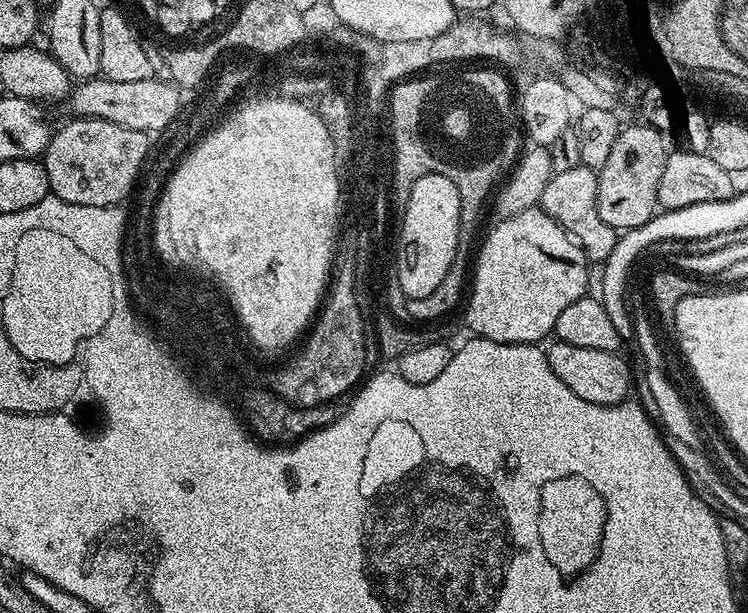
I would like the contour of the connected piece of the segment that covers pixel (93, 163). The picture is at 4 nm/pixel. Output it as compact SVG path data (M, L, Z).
M72 118L69 119L69 121L69 124L64 124L60 129L56 128L55 131L51 133L51 140L42 155L42 163L46 170L46 178L48 179L48 191L51 195L57 196L62 202L70 202L71 204L77 204L78 206L109 207L112 201L119 200L119 198L124 196L124 193L128 191L129 185L134 188L137 187L138 178L136 175L139 174L140 167L143 166L144 159L148 156L148 140L150 140L149 133L139 132L134 129L125 131L123 128L115 128L114 122L95 120L94 118Z

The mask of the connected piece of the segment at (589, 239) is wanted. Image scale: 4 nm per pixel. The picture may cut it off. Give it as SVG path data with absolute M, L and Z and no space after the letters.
M581 162L576 168L555 173L541 196L539 207L550 218L554 218L568 232L568 235L584 249L584 255L592 262L607 260L618 239L617 229L603 220L599 212L601 177L597 169Z

